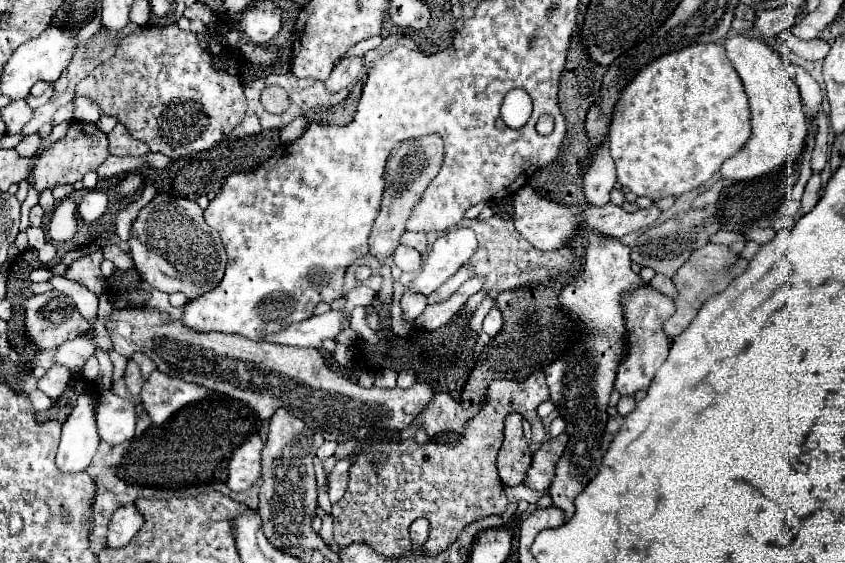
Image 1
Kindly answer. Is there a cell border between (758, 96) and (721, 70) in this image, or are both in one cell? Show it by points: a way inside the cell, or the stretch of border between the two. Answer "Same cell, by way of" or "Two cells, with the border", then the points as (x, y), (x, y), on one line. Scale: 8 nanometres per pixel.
Two cells, with the border (742, 148), (751, 136), (752, 131), (750, 107), (741, 78), (737, 71), (735, 71), (733, 64), (727, 59), (722, 42)

